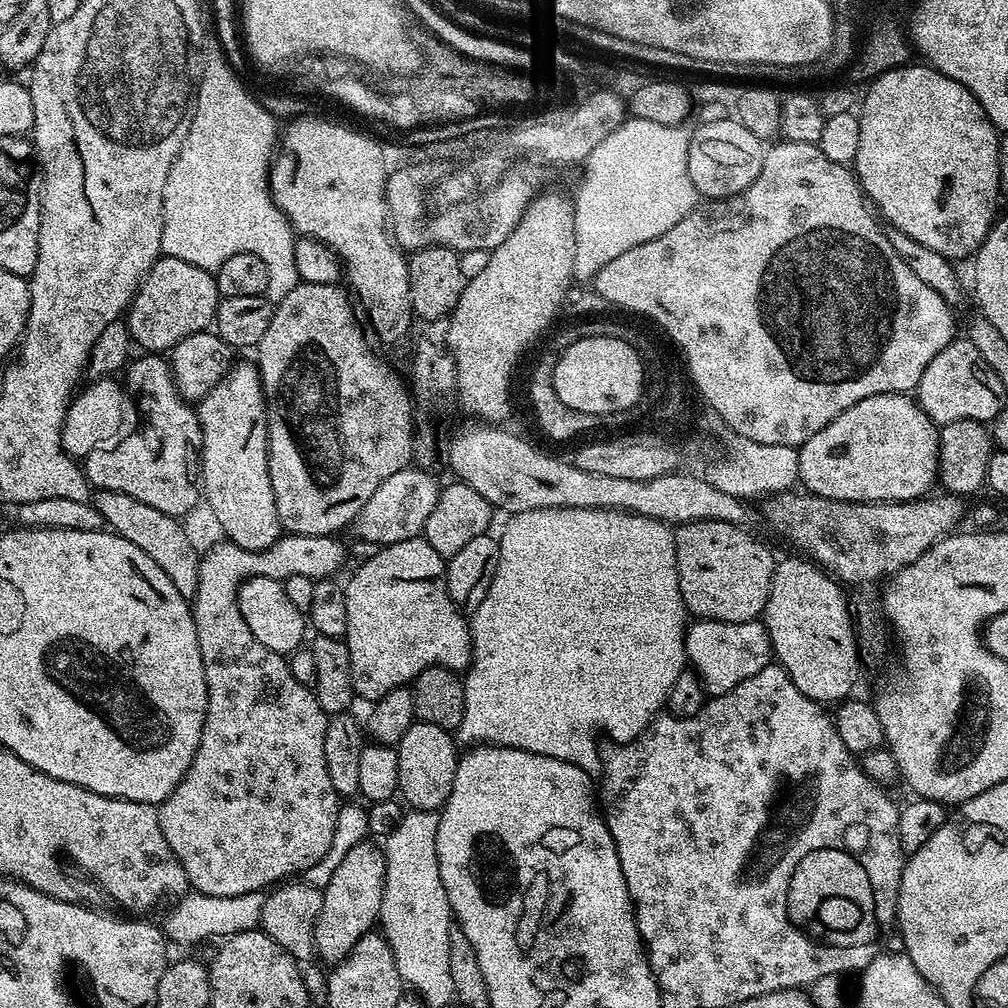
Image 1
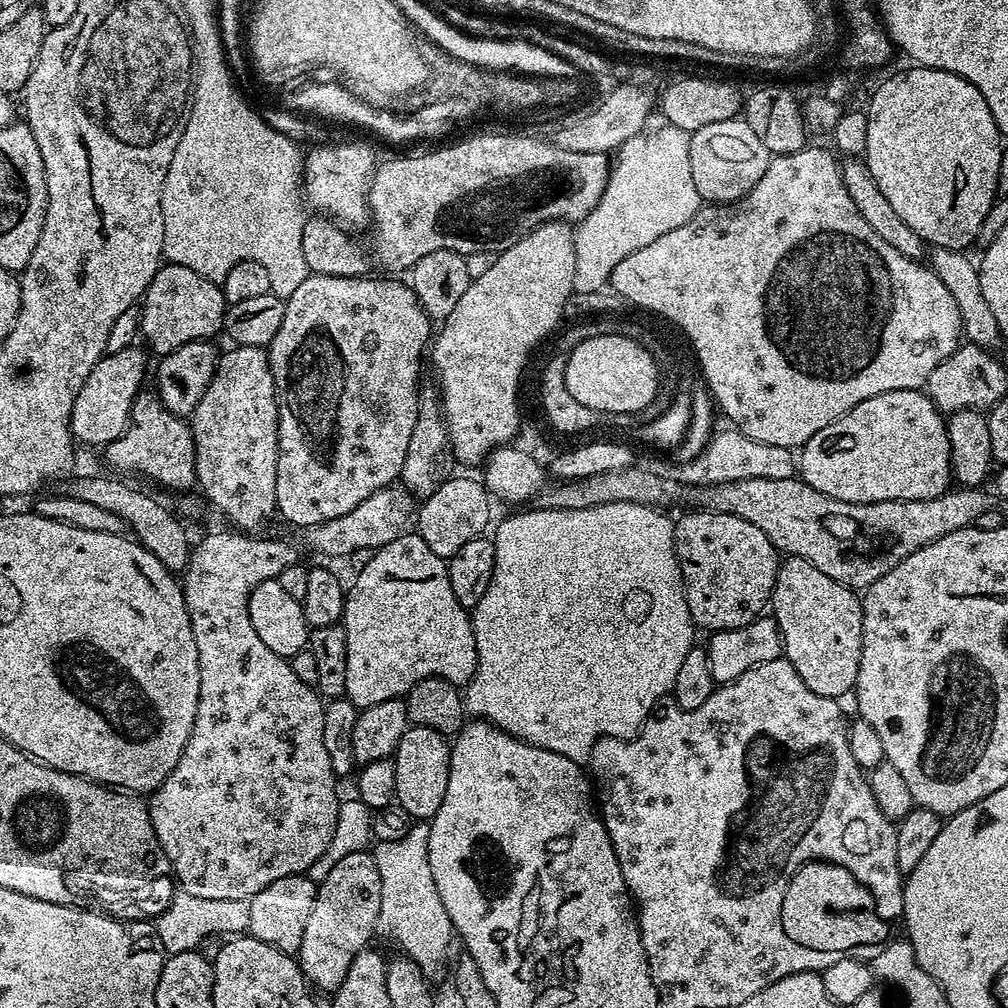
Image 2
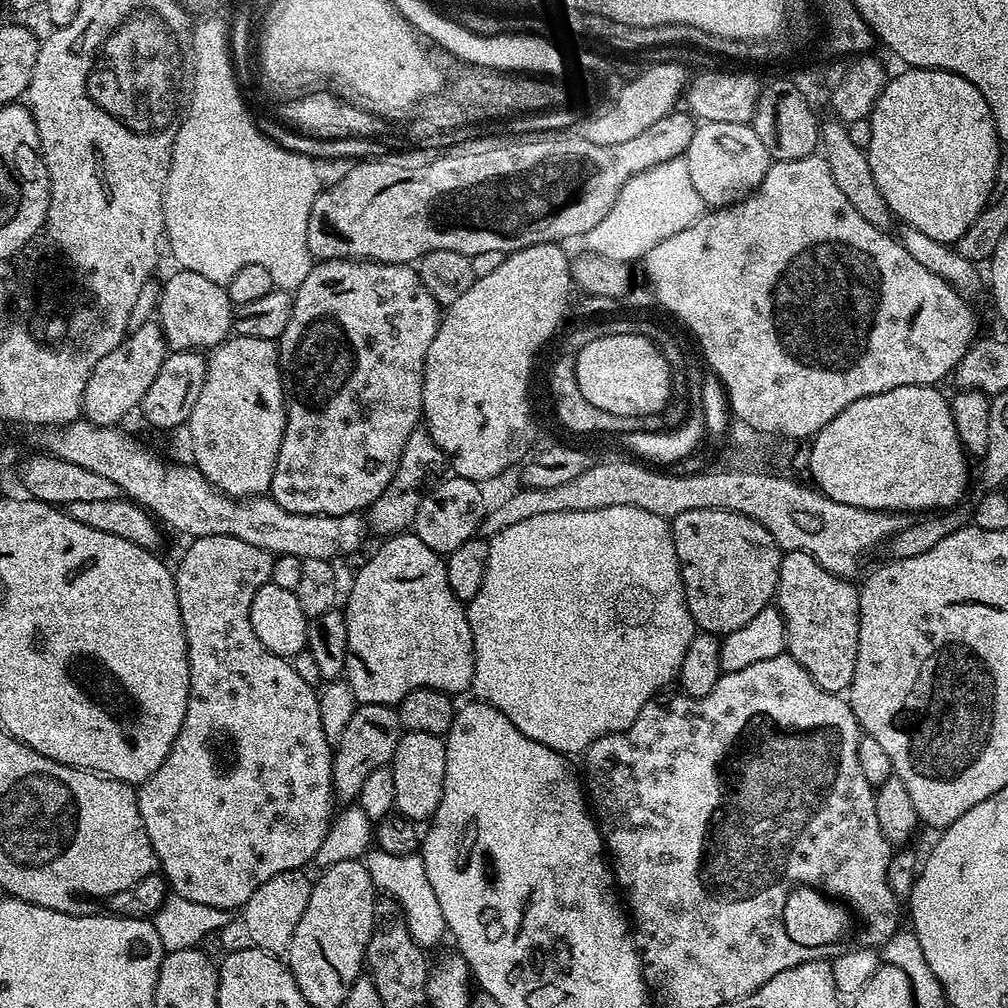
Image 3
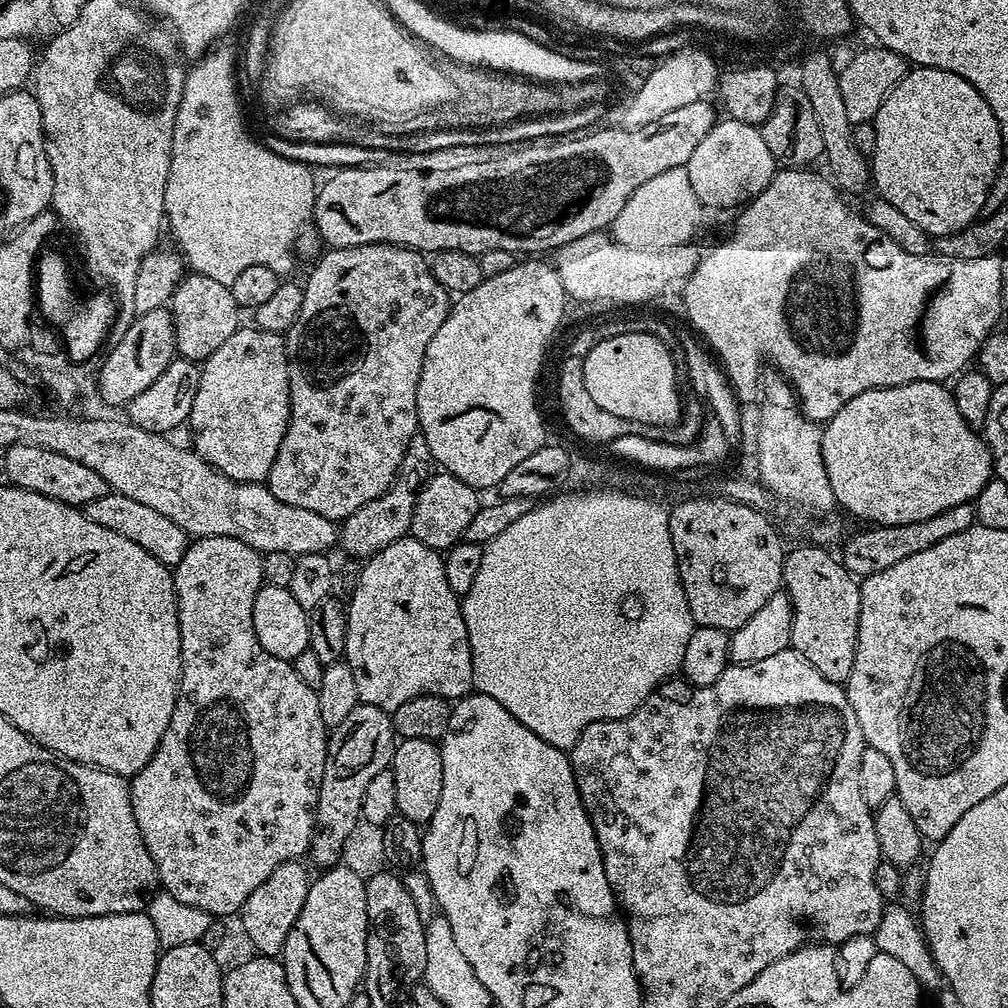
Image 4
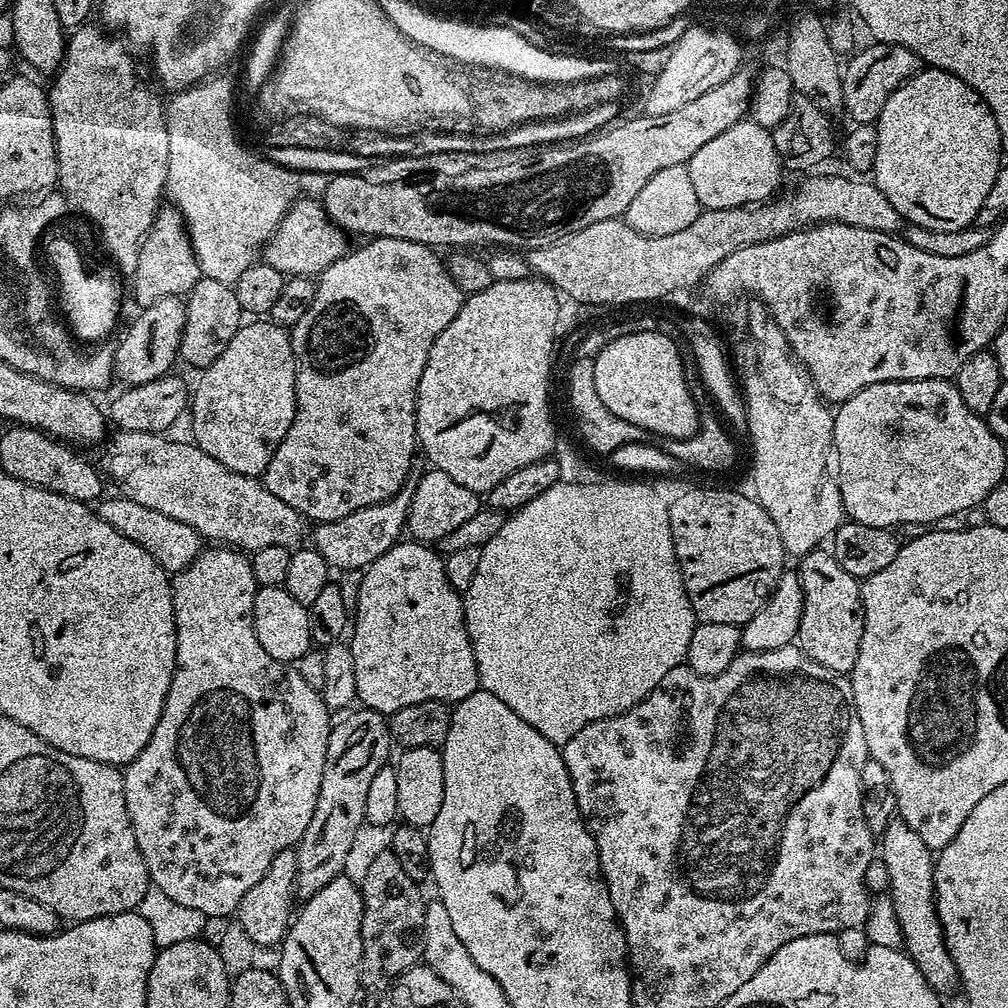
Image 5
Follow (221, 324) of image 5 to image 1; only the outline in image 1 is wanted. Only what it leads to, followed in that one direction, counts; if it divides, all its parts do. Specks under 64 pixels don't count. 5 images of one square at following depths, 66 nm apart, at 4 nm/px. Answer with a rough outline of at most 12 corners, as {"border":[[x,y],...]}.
{"border":[[161,255],[128,305],[137,349],[209,331],[213,273]]}

